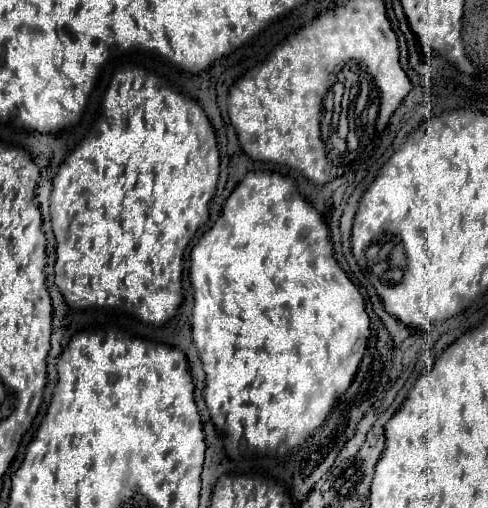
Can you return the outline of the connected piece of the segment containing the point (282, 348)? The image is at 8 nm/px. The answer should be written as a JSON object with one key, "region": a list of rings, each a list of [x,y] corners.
{"region":[[[256,171],[249,172],[239,186],[233,190],[233,194],[227,198],[221,216],[213,224],[213,228],[203,234],[203,238],[197,242],[197,246],[191,252],[191,282],[195,288],[195,306],[193,306],[193,342],[197,340],[197,352],[199,360],[203,364],[205,372],[205,402],[209,408],[209,416],[213,424],[223,430],[225,438],[225,450],[227,454],[235,456],[237,446],[241,440],[249,440],[250,449],[258,455],[293,456],[293,450],[301,446],[305,440],[313,436],[315,430],[319,430],[325,420],[329,418],[331,410],[335,408],[337,400],[347,392],[351,386],[365,346],[367,338],[371,334],[369,330],[369,316],[365,312],[365,302],[359,292],[359,288],[349,280],[349,276],[343,272],[343,268],[333,258],[333,244],[329,238],[329,228],[323,216],[315,210],[311,204],[303,200],[303,196],[297,192],[293,180],[275,172]]]}

